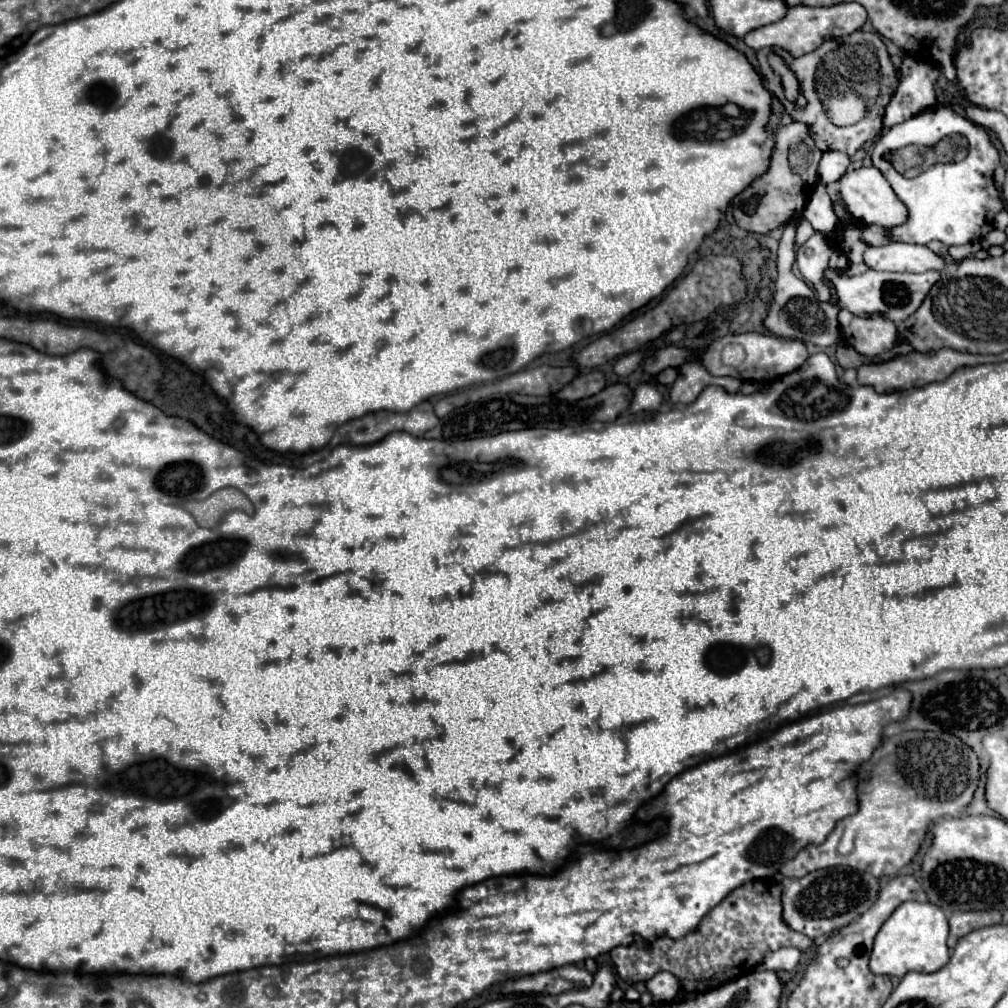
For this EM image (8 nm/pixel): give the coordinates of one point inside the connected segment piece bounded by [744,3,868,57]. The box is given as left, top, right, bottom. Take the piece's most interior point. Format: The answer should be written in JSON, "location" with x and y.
{"location":[804,29]}

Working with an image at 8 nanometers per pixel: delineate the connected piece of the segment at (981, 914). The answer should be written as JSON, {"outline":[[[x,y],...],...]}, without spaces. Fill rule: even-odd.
{"outline":[[[958,911],[950,917],[950,937],[948,947],[952,949],[962,937],[966,937],[970,931],[978,927],[990,927],[998,925],[1002,921],[1002,915],[998,911]]]}

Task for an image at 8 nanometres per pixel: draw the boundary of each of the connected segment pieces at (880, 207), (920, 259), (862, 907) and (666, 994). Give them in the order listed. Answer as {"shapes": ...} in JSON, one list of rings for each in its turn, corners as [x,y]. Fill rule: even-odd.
{"shapes":[[[[874,165],[848,171],[840,179],[840,191],[842,191],[842,201],[846,203],[848,211],[860,225],[880,225],[886,229],[894,229],[906,223],[906,205],[894,195],[890,183],[882,175],[882,171],[878,171]]],[[[890,243],[882,247],[870,247],[864,253],[864,261],[870,269],[876,271],[910,271],[910,273],[924,273],[924,271],[942,271],[946,261],[930,251],[924,245],[910,245],[910,243]]],[[[830,867],[822,871],[814,871],[802,879],[790,879],[776,875],[776,881],[784,885],[782,903],[784,903],[784,921],[794,929],[812,939],[820,939],[842,927],[854,923],[858,915],[864,915],[878,899],[880,879],[854,871],[850,867]]],[[[660,971],[646,983],[646,989],[654,997],[654,1003],[670,1003],[670,1001],[674,1001],[676,993],[680,991],[680,983],[674,975]]]]}

